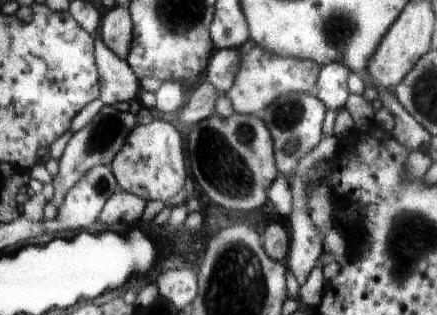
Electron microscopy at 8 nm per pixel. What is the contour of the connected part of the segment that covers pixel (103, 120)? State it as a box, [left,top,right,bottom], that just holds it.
[52,106,142,208]

